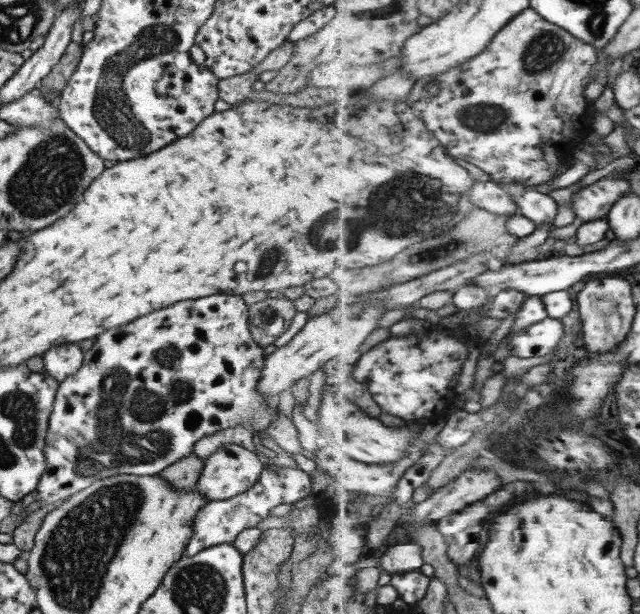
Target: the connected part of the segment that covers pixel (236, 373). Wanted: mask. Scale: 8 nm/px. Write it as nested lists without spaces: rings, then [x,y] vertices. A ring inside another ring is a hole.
[[[217,293],[201,296],[197,299],[186,299],[172,303],[161,310],[155,310],[140,318],[127,322],[124,326],[112,327],[110,330],[102,331],[93,339],[90,349],[83,352],[81,365],[73,375],[67,376],[62,382],[58,382],[56,394],[52,403],[49,423],[44,437],[45,471],[40,475],[35,486],[36,500],[41,503],[53,503],[66,500],[70,495],[89,487],[98,479],[105,479],[112,475],[138,475],[150,476],[158,474],[168,465],[184,458],[192,451],[193,444],[206,435],[213,435],[222,429],[236,427],[236,425],[248,424],[254,429],[253,438],[259,440],[266,437],[266,429],[278,415],[276,403],[270,408],[265,408],[265,401],[261,399],[256,390],[257,382],[260,380],[261,370],[265,356],[259,344],[251,337],[248,328],[247,305],[241,300],[240,294]]]

